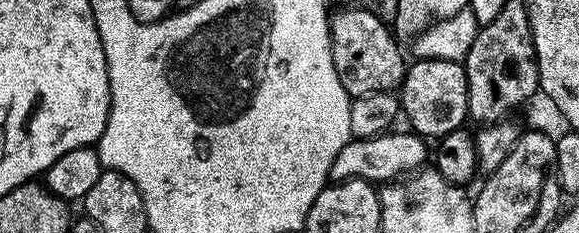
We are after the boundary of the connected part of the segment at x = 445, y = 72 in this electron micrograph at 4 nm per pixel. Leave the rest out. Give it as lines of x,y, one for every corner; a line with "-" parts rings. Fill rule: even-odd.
447,59
414,60
406,68
405,78
399,90
401,112
409,120
408,128
417,136
426,139
440,139
451,131
462,128
469,117
467,99
467,75
464,64
-
433,137
433,138
432,138

